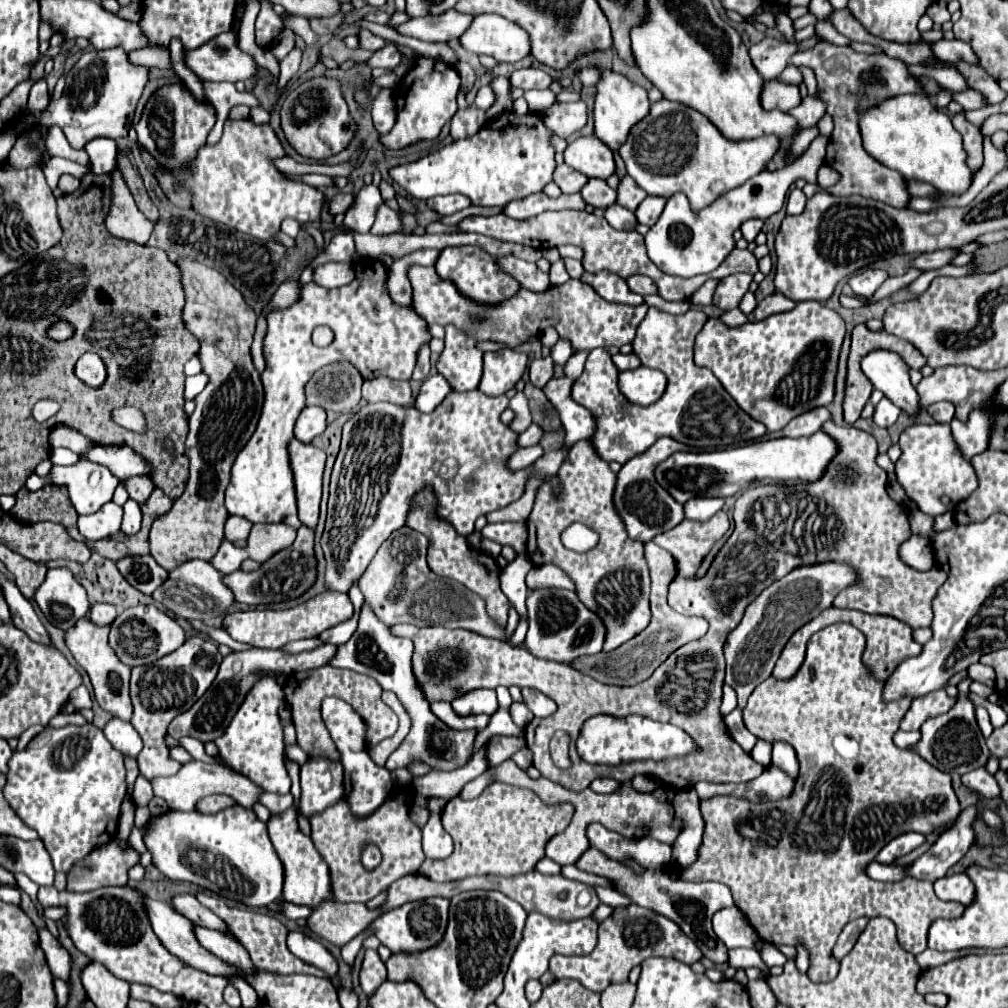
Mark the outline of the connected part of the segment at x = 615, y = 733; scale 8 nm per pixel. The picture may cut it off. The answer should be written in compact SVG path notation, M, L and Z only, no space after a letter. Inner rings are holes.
M596 715L584 721L580 735L576 739L576 751L586 763L592 765L622 765L630 761L680 759L680 729L670 723L660 723L638 715ZM618 743L624 743L624 747Z

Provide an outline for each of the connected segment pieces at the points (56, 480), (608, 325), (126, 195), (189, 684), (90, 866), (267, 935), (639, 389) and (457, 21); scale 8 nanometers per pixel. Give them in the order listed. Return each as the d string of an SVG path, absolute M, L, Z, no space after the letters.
M80 461L72 467L52 467L52 473L46 477L38 477L32 473L26 481L30 491L36 491L48 483L66 485L70 493L70 501L76 507L78 515L92 515L104 503L108 503L118 487L118 479L104 467L92 461Z
M414 265L408 269L408 279L414 289L414 305L416 313L422 315L428 323L438 323L442 327L456 325L456 329L464 331L468 337L476 341L494 341L506 347L518 347L532 337L540 335L544 329L554 327L560 339L570 341L574 351L592 351L596 347L622 347L634 341L636 327L644 319L648 305L622 305L608 303L602 299L588 283L580 279L570 279L562 285L548 287L546 291L534 293L530 289L520 287L520 291L494 305L484 305L464 297L454 281L442 279L434 267Z
M114 171L112 175L112 201L106 215L106 229L118 239L136 241L142 245L148 241L154 229L154 223L148 221L144 213L136 207L134 197L120 171Z
M198 635L188 637L180 649L174 653L142 667L132 667L132 679L130 679L130 699L134 705L134 713L130 723L134 729L140 733L144 747L138 753L138 769L140 775L148 781L154 777L164 777L164 775L176 774L182 764L172 759L169 754L169 747L166 745L170 721L190 709L196 699L204 695L204 691L212 685L218 667L222 663L222 655L218 651L218 645L210 639L202 639Z
M118 841L94 849L84 861L76 861L66 877L68 891L92 891L106 885L126 885L128 871L140 863L140 853L128 845L120 847Z
M198 893L196 895L198 901L208 907L210 911L214 911L222 921L226 921L226 925L230 927L230 931L236 935L236 939L248 949L254 965L260 969L260 971L268 971L272 975L294 975L294 973L304 973L304 975L316 975L316 977L322 977L324 973L312 965L306 965L304 961L300 961L298 957L294 957L290 953L290 949L286 947L286 935L288 935L288 929L274 917L268 917L268 915L262 915L262 913L256 913L256 911L248 911L248 909L236 909L236 907L228 907L224 903L224 899L220 897L210 897L210 895L204 895L204 893Z
M638 367L634 371L620 371L620 375L618 375L620 391L626 395L628 401L632 401L636 405L652 405L652 403L656 403L662 397L662 393L666 391L666 383L668 381L666 381L664 373L662 371L652 371L650 367Z
M454 9L442 13L442 15L426 15L426 17L418 17L418 19L410 19L408 23L396 25L394 29L400 35L408 35L408 37L416 37L420 41L448 41L448 39L458 39L464 29L468 29L472 21L472 15L462 15Z

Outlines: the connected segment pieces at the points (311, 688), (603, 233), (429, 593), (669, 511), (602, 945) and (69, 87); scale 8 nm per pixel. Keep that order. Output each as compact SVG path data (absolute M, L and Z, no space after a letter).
M332 665L310 669L306 673L288 675L288 679L284 683L284 697L292 709L292 723L296 727L300 749L308 757L312 757L312 753L316 753L316 757L324 755L336 763L340 763L340 753L336 753L336 745L332 745L332 737L328 737L328 729L322 721L322 713L320 713L322 701L326 697L338 697L338 699L346 701L348 705L352 705L352 709L356 713L360 713L360 717L364 717L364 723L368 725L368 735L364 741L370 743L370 747L376 747L382 739L392 737L398 727L396 713L392 713L392 709L380 699L380 695L382 695L380 683L376 683L372 677L366 677L360 673L350 673L344 669L336 669Z
M564 209L564 211L546 211L540 213L536 217L530 219L512 219L504 213L500 215L492 215L492 217L482 217L482 215L470 215L466 219L462 219L458 225L458 233L480 233L486 237L494 237L500 241L514 241L514 243L524 243L536 249L548 249L558 247L560 245L577 245L584 249L584 259L582 265L588 273L598 273L598 271L610 271L620 275L622 279L630 277L630 275L648 275L656 287L662 299L666 301L690 301L690 297L694 295L694 291L698 291L698 287L704 285L704 281L714 279L714 277L726 277L732 273L756 273L758 271L758 263L756 257L748 251L748 249L738 249L734 247L732 253L720 263L720 267L712 273L706 275L698 275L692 279L682 279L682 277L672 277L662 273L646 255L646 245L644 245L644 237L636 231L614 231L608 221L604 217L596 217L592 213L586 211L572 211L572 209Z
M410 527L396 529L396 533L392 533L384 541L384 545L380 545L368 569L360 577L358 587L364 595L364 603L372 611L376 611L376 617L386 625L414 623L424 627L440 625L446 629L462 627L486 637L506 641L506 632L507 637L511 638L519 622L519 616L511 605L506 631L498 629L488 619L484 611L484 601L476 593L472 593L462 583L456 583L452 579L444 579L444 589L442 589L442 577L432 573L426 563L426 537Z
M661 437L648 451L632 457L618 471L618 481L614 489L614 509L624 521L624 527L632 539L638 539L642 543L650 541L656 533L664 533L684 519L682 505L676 503L660 485L656 485L656 479L652 477L656 465L678 451L685 451L680 443L670 437Z
M628 905L628 907L616 907L608 919L604 919L598 927L598 943L596 949L587 956L566 957L566 955L554 955L550 959L550 973L556 979L576 979L580 981L586 989L594 993L602 993L608 985L614 983L624 983L628 981L628 973L632 967L636 967L640 961L648 957L674 957L678 961L684 961L686 965L692 965L702 959L702 951L696 947L696 943L686 937L680 927L638 905Z
M122 49L88 51L66 75L62 97L52 99L48 111L60 111L60 129L74 149L84 149L90 139L118 139L128 133L128 121L148 81L148 69L132 65Z

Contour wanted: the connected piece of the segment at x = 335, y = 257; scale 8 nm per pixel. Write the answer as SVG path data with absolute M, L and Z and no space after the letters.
M340 231L332 237L332 241L328 243L328 247L316 257L312 259L312 263L302 271L300 275L300 281L302 283L308 283L312 281L312 273L316 267L324 265L324 263L330 263L330 261L338 261L338 263L346 263L346 261L352 261L356 249L354 249L354 235L350 231Z

